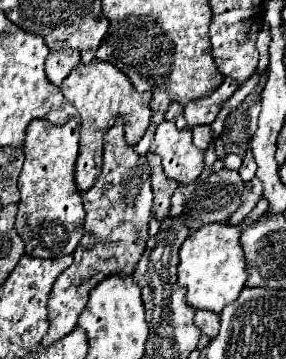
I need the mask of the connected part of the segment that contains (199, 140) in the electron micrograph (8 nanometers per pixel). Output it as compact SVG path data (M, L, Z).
M208 125L206 127L196 127L196 129L192 129L192 135L194 135L194 145L198 147L198 149L202 149L202 151L206 151L212 143L214 143L214 135L212 135L212 131L200 131L200 129L208 129Z

